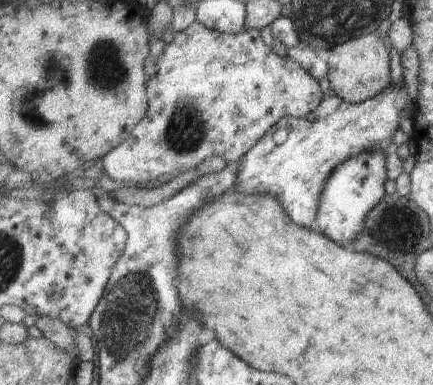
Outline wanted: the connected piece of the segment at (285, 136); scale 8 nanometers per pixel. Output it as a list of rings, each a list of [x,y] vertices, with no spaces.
[[[403,81],[401,85],[389,85],[379,96],[360,104],[345,101],[337,94],[328,95],[309,117],[284,117],[239,161],[235,190],[247,195],[274,195],[297,225],[311,227],[329,178],[342,163],[358,154],[376,154],[378,150],[388,153],[393,149],[393,137],[401,125],[405,109],[413,111],[409,97]]]

